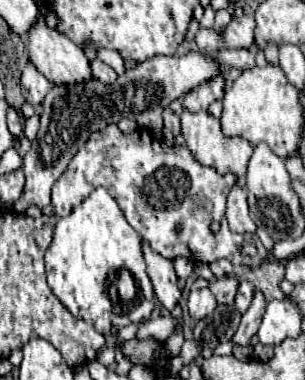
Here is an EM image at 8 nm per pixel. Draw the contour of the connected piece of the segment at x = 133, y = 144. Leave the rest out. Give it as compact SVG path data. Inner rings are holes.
M113 123L93 133L77 151L65 173L53 185L51 205L55 207L55 215L63 217L101 185L119 203L129 225L149 241L155 253L167 259L185 257L193 263L229 259L233 265L259 267L267 257L267 249L259 237L255 233L233 233L225 219L225 199L235 181L237 177L233 173L221 175L215 169L201 165L187 145L171 145L145 129L135 129L125 135ZM209 221L221 223L219 233L209 231ZM177 225L181 225L181 233L175 233ZM243 241L253 241L257 245L255 257L239 255Z

